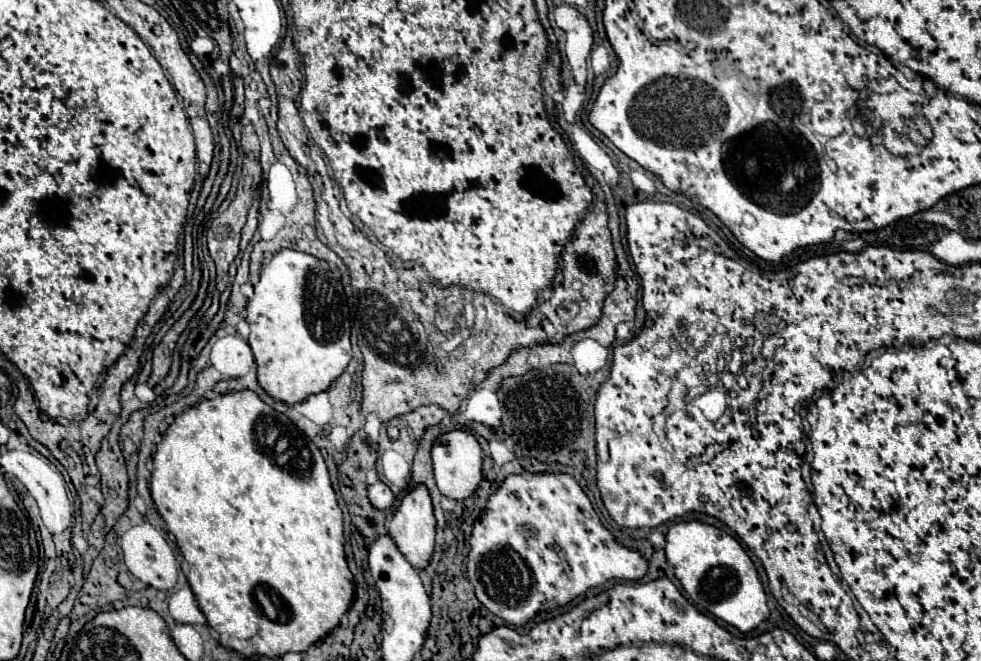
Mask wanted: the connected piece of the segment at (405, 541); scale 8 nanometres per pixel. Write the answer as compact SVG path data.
M419 485L415 491L409 491L403 497L401 507L395 511L393 519L387 525L387 535L395 541L397 549L403 553L403 557L407 557L407 561L415 569L425 569L429 565L435 547L435 515L433 515L431 497L423 485Z

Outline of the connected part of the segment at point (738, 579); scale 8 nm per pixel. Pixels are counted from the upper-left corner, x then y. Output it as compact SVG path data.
M687 521L669 527L665 533L665 557L689 599L713 617L733 625L741 633L751 633L769 617L765 589L757 569L737 539L701 521Z

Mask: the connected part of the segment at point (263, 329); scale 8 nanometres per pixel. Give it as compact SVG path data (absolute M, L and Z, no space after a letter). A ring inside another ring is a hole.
M281 249L269 259L269 263L263 267L263 271L259 275L259 283L255 285L253 297L247 301L247 317L245 319L247 319L249 329L251 329L249 345L253 349L255 363L257 363L257 381L273 399L279 399L287 405L295 405L295 403L303 401L305 397L309 397L313 393L325 391L345 371L345 367L353 359L353 351L351 351L351 343L349 343L349 307L347 307L345 289L343 289L343 283L341 283L341 273L339 273L339 269L331 269L331 265L327 265L327 261L319 261L317 257L311 257L309 253L299 253L299 251L293 251L293 249Z

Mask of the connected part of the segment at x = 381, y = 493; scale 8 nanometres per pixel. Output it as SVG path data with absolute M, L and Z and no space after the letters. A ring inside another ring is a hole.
M377 481L377 483L373 483L373 485L369 487L369 501L371 501L371 505L373 505L377 511L389 511L389 509L393 507L395 497L393 497L391 489L389 489L385 483Z

